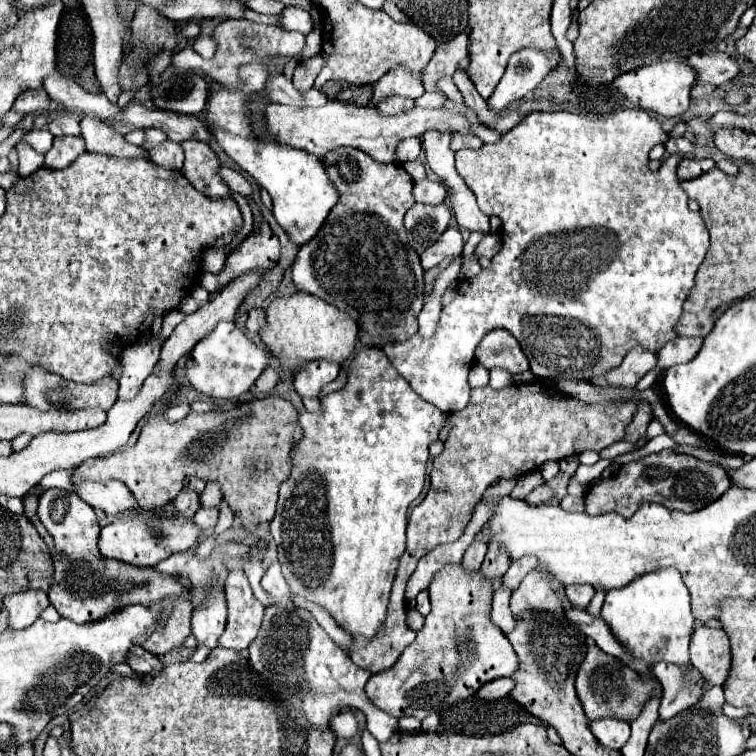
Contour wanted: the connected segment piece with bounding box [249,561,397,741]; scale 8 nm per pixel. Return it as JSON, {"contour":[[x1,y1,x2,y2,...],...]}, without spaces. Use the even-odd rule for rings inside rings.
{"contour":[[279,561,271,563,261,579,261,587,269,595,279,599,279,603,265,609,265,619,259,635,249,645,249,661,253,669,261,673,273,693,279,691,277,697,283,703,301,709,315,727,329,727,327,719,333,709,357,707,369,717,369,733,377,741,387,741,397,731,397,719,375,707,365,695,365,683,369,681,371,673,359,669,349,659,349,655,339,649,339,645,335,645,335,641,321,629,321,625,311,617,309,611,295,609,291,601,287,601,289,589]]}

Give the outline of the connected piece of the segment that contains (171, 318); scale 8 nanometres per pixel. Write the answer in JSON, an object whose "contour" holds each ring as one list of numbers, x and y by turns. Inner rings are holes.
{"contour":[[178,310,168,313,163,319,161,338,166,340,171,335,175,327,184,319,184,317,185,314]]}

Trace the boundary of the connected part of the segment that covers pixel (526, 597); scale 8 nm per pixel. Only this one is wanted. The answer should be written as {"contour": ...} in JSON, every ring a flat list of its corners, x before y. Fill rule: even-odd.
{"contour":[[533,569,513,591,511,611,519,619,521,611,537,609,537,611,553,611,555,615,563,615,561,599,555,593,557,585,551,575,543,569]]}

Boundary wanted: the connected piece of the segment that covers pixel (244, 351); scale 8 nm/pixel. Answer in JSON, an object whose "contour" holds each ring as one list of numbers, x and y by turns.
{"contour":[[221,321,207,337,203,337,193,349,187,359,187,379,191,385,215,399,231,399,249,393,257,377,269,365,269,351,253,343,245,331,235,325,233,321]]}

